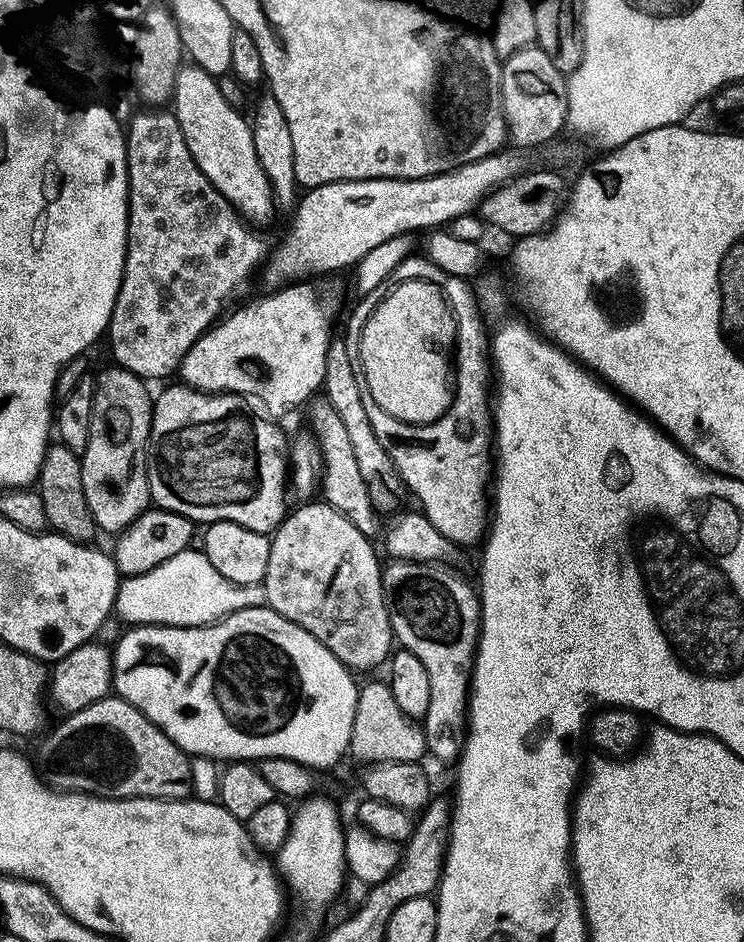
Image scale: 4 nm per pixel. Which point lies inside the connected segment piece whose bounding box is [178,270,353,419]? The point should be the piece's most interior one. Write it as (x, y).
(276, 350)

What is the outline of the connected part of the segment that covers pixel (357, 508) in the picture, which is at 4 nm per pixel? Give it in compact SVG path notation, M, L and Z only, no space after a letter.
M325 396L313 397L308 408L310 408L310 424L324 458L325 468L322 476L322 492L325 503L347 516L350 522L354 523L354 526L357 526L358 530L362 531L362 534L373 538L377 537L380 522L372 506L374 496L368 492L362 475L360 475L356 457L354 457L354 450L344 423Z

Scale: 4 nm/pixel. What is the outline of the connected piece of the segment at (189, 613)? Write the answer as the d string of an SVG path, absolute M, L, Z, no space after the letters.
M191 546L152 576L131 585L127 591L128 612L144 630L204 630L209 626L226 624L243 612L257 612L272 603L267 579L239 580L227 576L221 568L214 566L214 562L210 562L204 550L194 550Z

